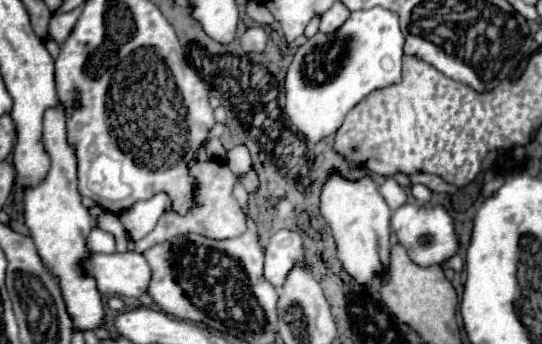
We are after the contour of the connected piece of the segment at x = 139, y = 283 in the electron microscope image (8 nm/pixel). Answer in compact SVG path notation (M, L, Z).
M137 252L125 254L89 254L81 262L83 274L95 278L97 290L105 296L133 296L139 298L145 294L151 270Z

